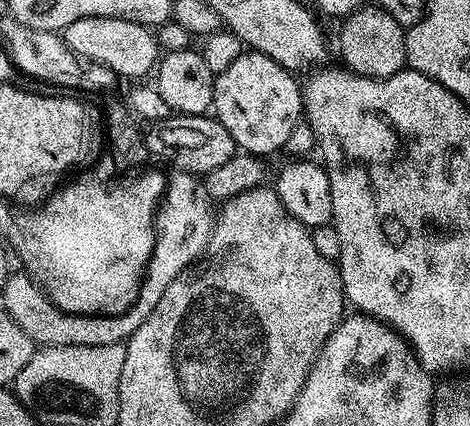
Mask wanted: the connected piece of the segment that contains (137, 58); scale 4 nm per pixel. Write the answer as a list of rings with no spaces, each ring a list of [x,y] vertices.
[[[86,16],[82,20],[74,20],[74,24],[70,24],[62,31],[64,43],[70,50],[76,53],[85,63],[94,66],[105,66],[110,68],[113,75],[124,78],[136,78],[132,80],[144,80],[144,78],[155,71],[161,57],[162,49],[160,43],[157,42],[157,35],[153,33],[147,26],[140,23],[131,22],[126,19],[103,18],[102,16]]]

